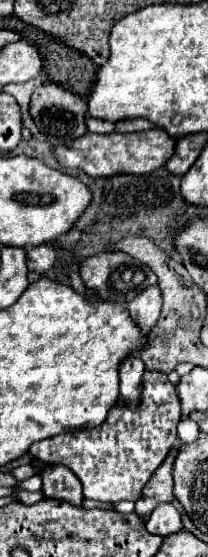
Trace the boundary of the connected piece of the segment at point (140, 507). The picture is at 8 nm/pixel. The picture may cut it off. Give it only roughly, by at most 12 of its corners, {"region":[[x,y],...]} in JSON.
{"region":[[179,446],[145,484],[135,510],[143,518],[173,500],[173,470]]}

